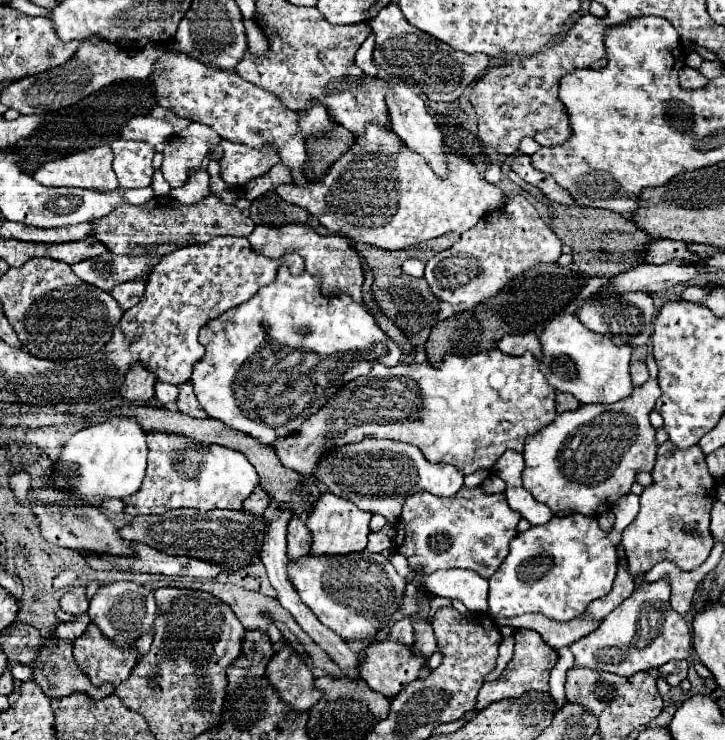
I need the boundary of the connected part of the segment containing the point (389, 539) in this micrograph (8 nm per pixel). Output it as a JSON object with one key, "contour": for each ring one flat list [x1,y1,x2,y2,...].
{"contour":[[384,526,380,532,368,536,368,546,366,548,370,552,382,552,386,548,392,548,394,546,394,534,396,534,396,530,392,526]]}

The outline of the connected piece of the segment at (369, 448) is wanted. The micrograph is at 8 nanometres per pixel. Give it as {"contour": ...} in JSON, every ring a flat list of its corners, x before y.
{"contour":[[364,438,348,446,338,446,336,450,326,452,314,466,314,478,322,482,328,492,348,498,360,510,370,514,382,514,390,524,400,518,404,500,420,490,426,490,434,496,452,496,462,488,464,476,460,470,448,464,432,464,420,454,418,446,406,442]]}

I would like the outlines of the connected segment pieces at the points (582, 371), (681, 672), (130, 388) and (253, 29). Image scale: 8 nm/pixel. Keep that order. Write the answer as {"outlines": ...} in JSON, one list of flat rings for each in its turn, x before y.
{"outlines":[[[576,314,556,316,542,332,540,344,544,356,540,358,540,370,548,378,550,386,576,396,582,404,612,404,632,394,634,384,630,376,630,346,616,346,612,340,588,330]],[[674,660,674,662,668,662,668,664,660,666,658,670,660,670,660,676,662,676,670,686,678,686,678,684,686,678,688,664,686,664,686,660]],[[134,364,132,370,128,370,126,374,120,394,124,400,148,404,154,398,154,384,156,384,156,378,152,376,152,372,144,370,144,366,140,364]],[[244,20,246,36,248,36,248,50,252,54,266,54,268,52,268,38,260,30,260,26,252,20]]]}

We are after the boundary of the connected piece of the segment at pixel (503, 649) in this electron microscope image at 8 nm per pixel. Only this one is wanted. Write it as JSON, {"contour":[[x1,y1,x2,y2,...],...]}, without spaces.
{"contour":[[510,636,510,638,504,638,502,644,500,644,500,656,498,656,496,668,492,670,492,674,486,676,486,682,496,680,496,678,500,676,500,672,504,670,504,666,506,666,506,664,510,662,510,658,512,658,512,650,514,650,514,638,512,638,512,636]]}

